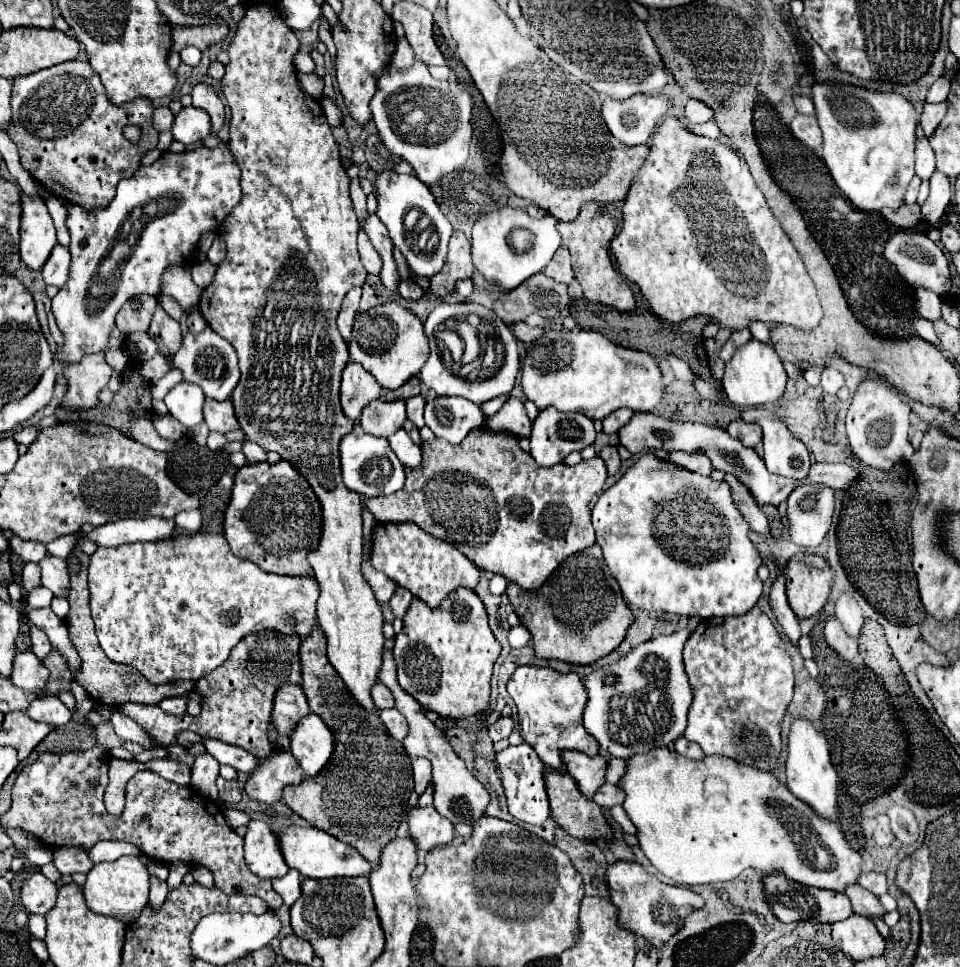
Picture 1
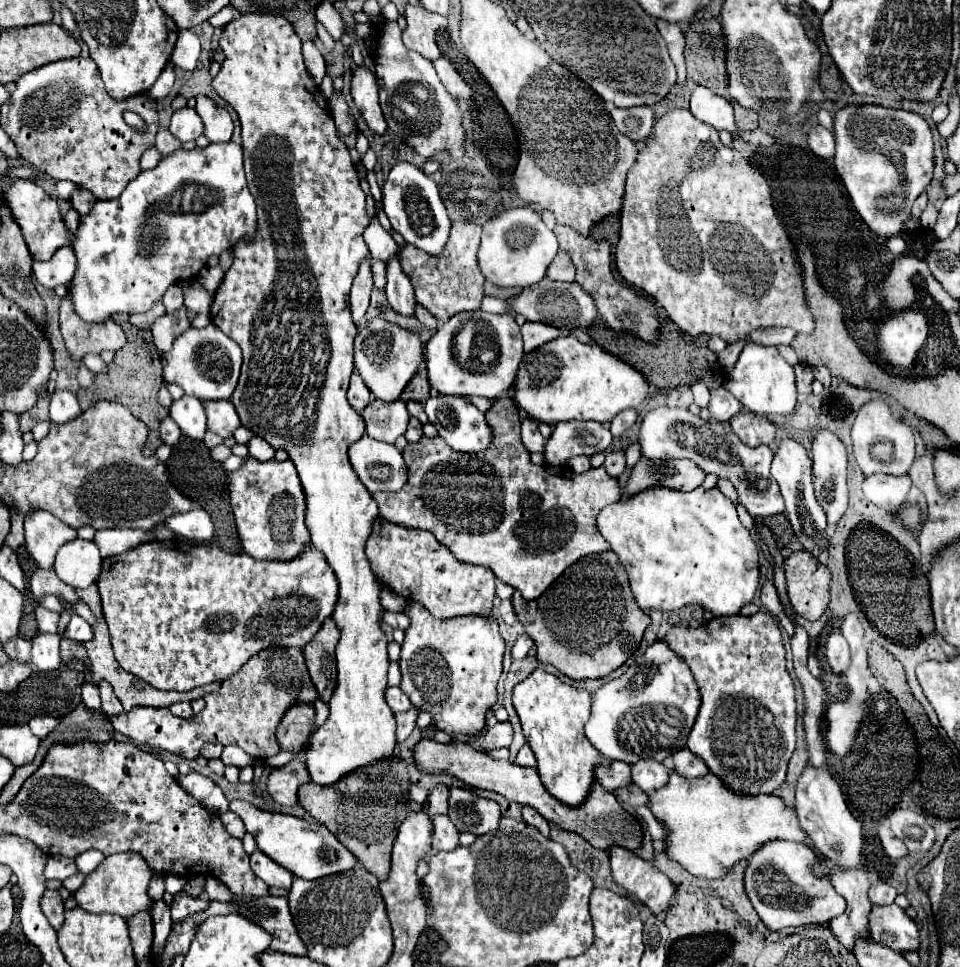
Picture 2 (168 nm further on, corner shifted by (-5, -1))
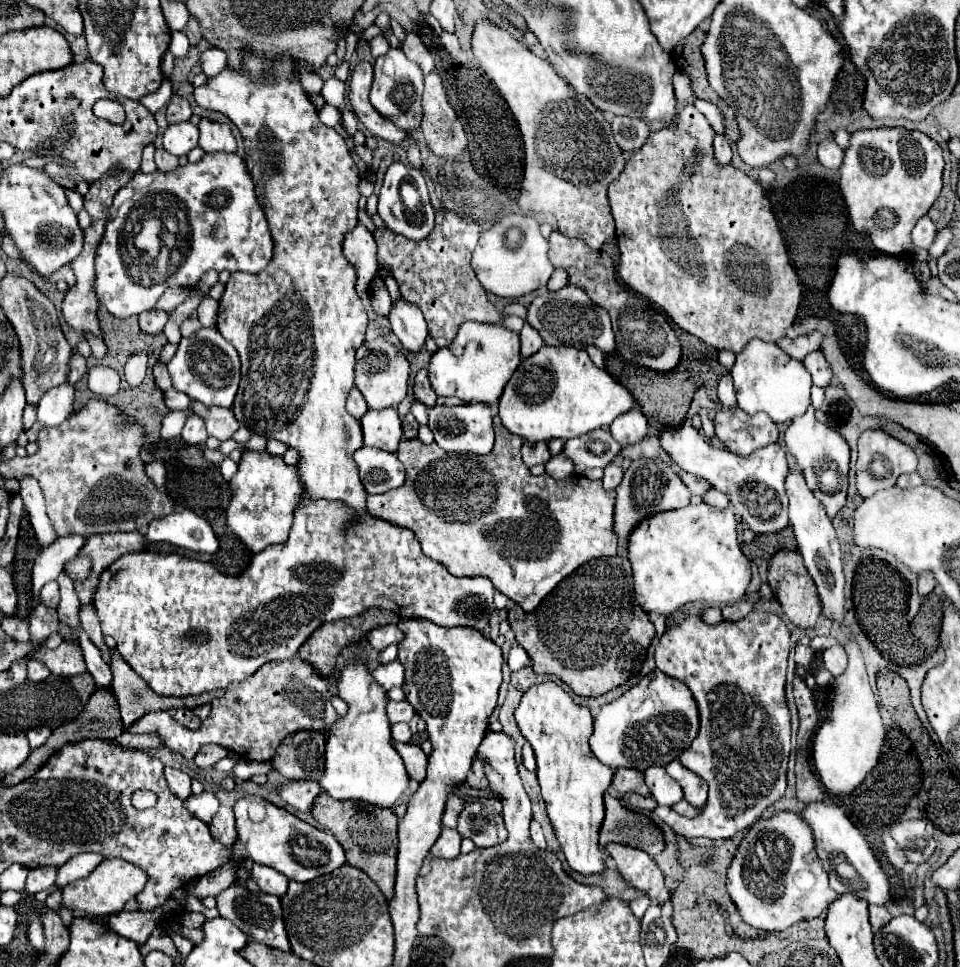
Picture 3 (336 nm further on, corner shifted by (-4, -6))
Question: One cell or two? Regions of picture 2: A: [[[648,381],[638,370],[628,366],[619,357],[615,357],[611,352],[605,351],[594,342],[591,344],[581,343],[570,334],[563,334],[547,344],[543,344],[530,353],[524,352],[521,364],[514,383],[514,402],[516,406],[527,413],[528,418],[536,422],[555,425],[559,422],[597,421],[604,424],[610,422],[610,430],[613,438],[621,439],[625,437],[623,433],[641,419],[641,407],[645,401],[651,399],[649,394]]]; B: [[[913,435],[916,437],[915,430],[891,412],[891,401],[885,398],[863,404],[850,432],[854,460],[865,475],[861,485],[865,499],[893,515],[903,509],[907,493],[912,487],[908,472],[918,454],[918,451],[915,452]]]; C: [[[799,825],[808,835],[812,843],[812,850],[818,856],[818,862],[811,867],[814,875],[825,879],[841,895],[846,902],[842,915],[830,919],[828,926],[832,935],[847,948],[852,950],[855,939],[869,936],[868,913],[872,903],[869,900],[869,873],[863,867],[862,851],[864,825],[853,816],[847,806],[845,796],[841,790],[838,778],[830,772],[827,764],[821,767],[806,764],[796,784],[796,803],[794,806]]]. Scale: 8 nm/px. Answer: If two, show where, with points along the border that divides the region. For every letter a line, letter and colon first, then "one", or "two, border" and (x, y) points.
A: two, border (638, 410), (635, 408), (625, 408), (610, 422)
B: two, border (907, 474), (889, 475), (875, 472), (865, 476)
C: two, border (813, 848), (837, 865), (846, 867), (862, 866)

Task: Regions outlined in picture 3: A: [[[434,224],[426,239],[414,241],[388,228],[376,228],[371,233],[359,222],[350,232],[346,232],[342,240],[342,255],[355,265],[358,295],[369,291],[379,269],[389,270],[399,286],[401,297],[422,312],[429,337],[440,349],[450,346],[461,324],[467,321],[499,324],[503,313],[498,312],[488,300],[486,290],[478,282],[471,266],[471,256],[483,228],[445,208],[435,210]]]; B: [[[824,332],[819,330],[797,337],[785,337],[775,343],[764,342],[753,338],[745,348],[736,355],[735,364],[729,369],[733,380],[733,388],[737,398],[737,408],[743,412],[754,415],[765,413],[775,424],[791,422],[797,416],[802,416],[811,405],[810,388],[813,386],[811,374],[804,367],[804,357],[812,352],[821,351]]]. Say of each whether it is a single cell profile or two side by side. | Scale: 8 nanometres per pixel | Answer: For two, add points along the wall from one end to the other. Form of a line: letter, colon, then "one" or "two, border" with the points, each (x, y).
A: two, border (372, 233), (371, 236), (376, 245), (377, 265), (379, 268)
B: two, border (775, 342), (783, 351), (802, 361)

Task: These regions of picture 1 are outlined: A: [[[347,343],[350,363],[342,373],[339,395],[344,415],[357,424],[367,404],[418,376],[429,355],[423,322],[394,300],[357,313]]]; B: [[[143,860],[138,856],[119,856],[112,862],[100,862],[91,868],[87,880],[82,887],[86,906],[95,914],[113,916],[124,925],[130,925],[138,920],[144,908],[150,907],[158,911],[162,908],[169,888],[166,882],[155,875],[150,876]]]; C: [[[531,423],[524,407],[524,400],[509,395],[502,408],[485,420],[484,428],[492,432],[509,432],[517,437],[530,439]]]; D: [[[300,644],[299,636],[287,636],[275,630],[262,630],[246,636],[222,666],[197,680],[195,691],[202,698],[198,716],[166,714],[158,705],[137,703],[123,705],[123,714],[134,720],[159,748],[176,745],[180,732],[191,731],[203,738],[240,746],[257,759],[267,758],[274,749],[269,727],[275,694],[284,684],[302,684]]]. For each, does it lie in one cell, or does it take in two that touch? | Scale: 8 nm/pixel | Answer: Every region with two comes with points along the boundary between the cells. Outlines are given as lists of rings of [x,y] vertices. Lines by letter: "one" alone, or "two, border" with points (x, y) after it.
A: two, border (350, 361), (357, 363), (368, 372), (386, 391)
B: two, border (151, 876), (148, 879), (147, 906)
C: one
D: one

